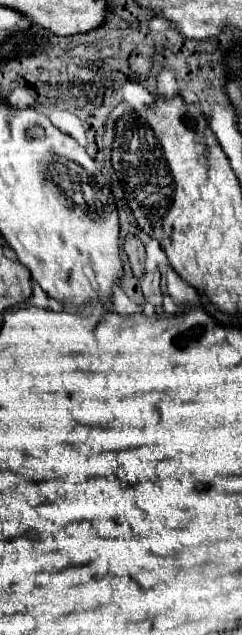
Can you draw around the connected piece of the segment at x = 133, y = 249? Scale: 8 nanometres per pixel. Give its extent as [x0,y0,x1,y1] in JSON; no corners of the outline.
[123,237,145,277]

